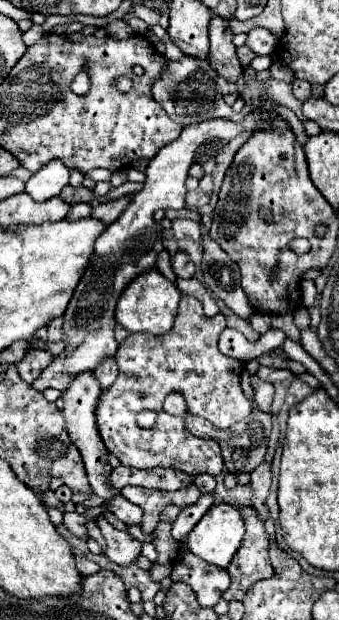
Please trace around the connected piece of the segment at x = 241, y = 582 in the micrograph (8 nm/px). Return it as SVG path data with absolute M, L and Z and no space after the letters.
M237 506L243 522L245 522L245 538L227 566L231 576L231 586L223 592L227 602L243 600L245 592L259 580L271 578L271 562L269 562L269 540L265 534L265 524L257 518L257 512L251 506Z

